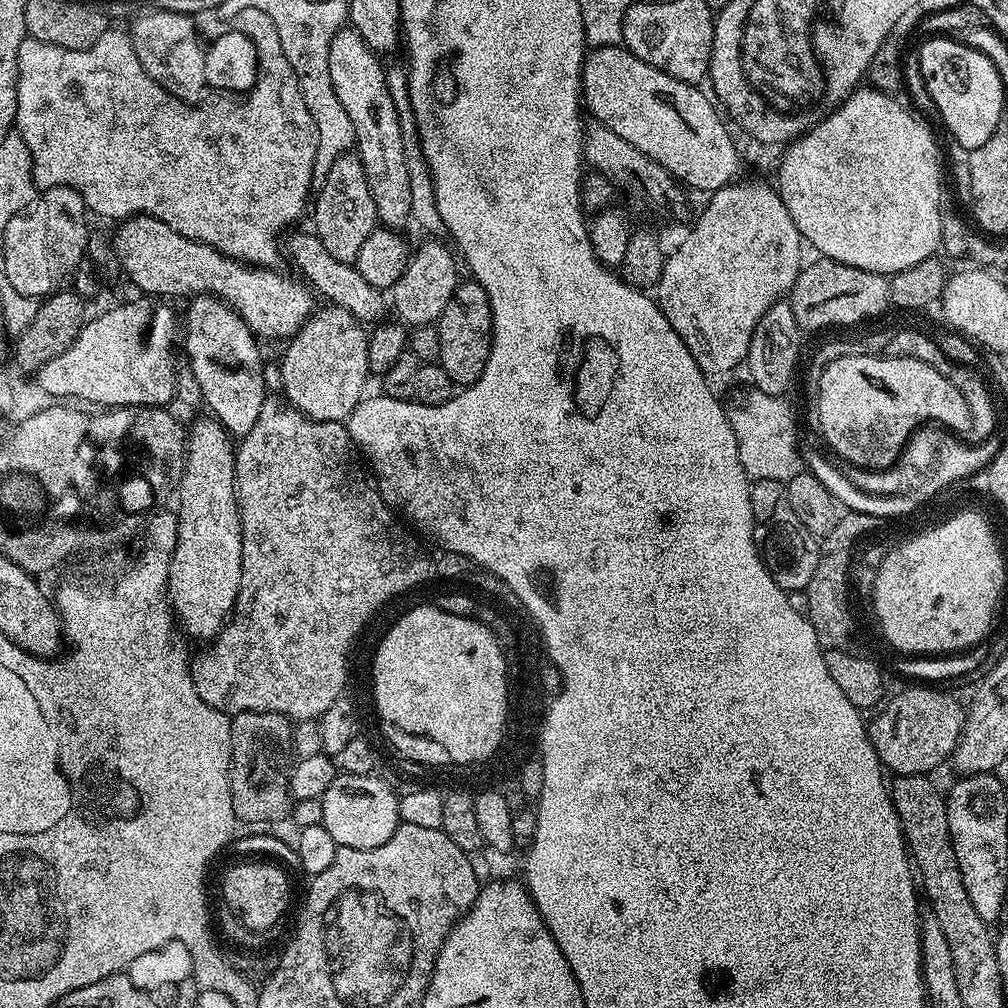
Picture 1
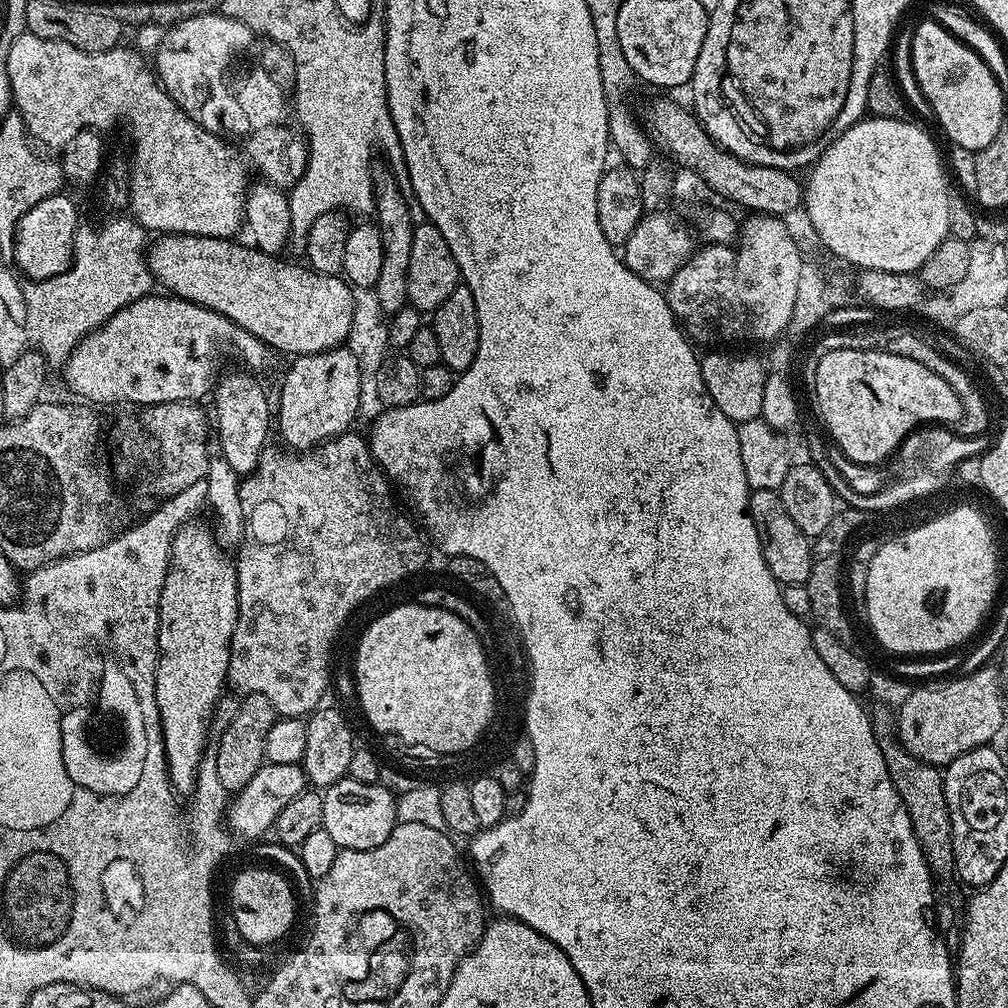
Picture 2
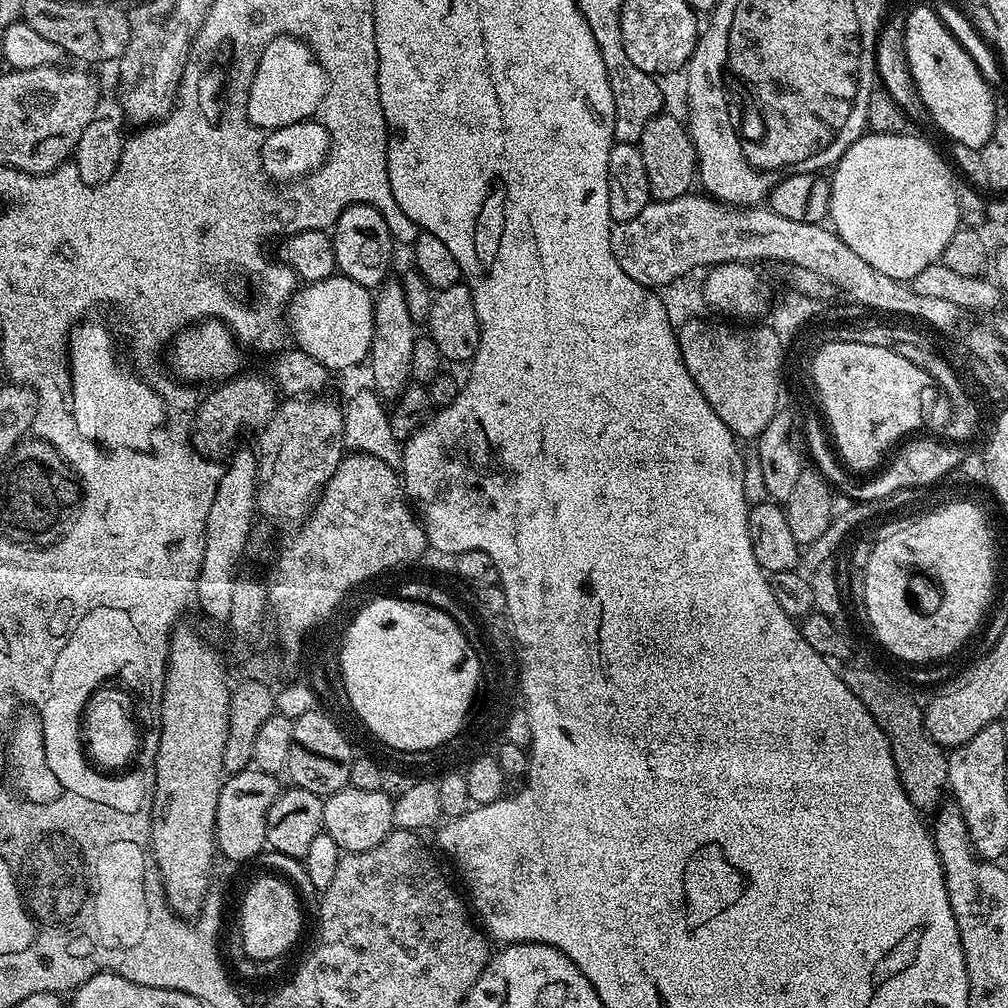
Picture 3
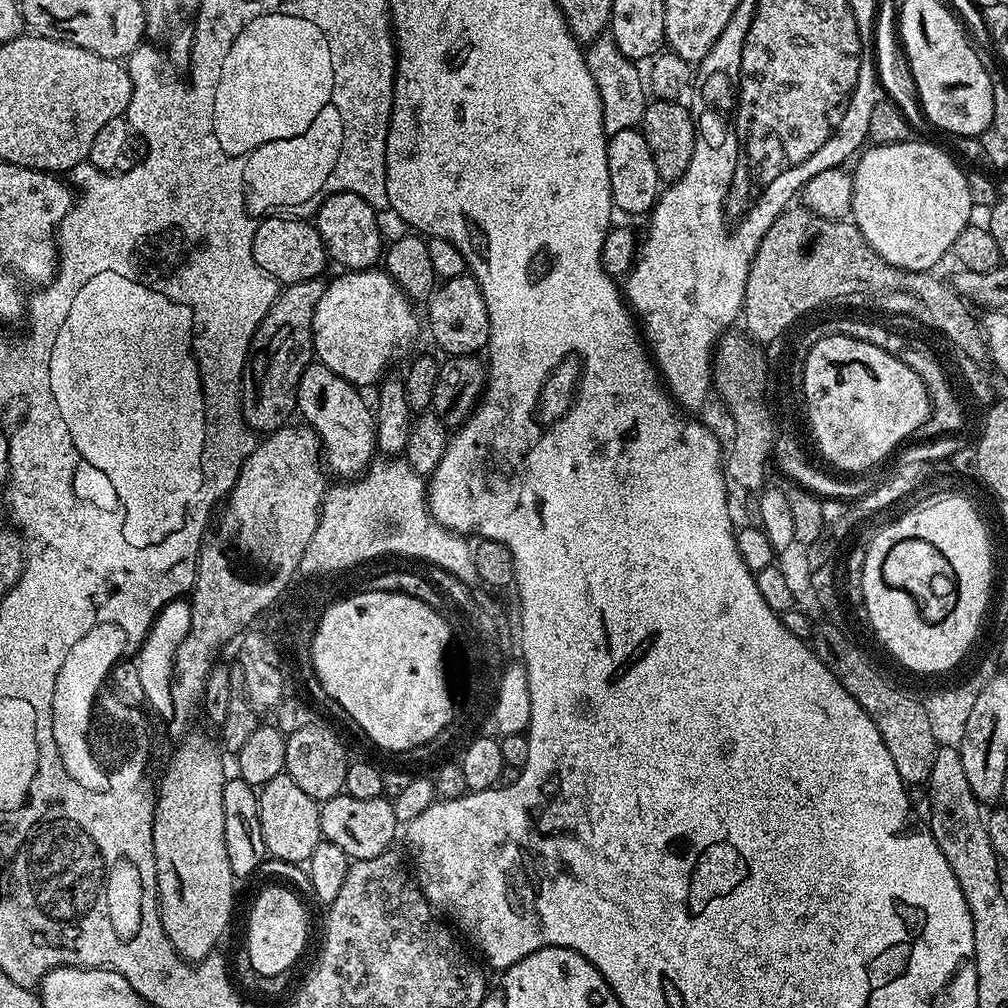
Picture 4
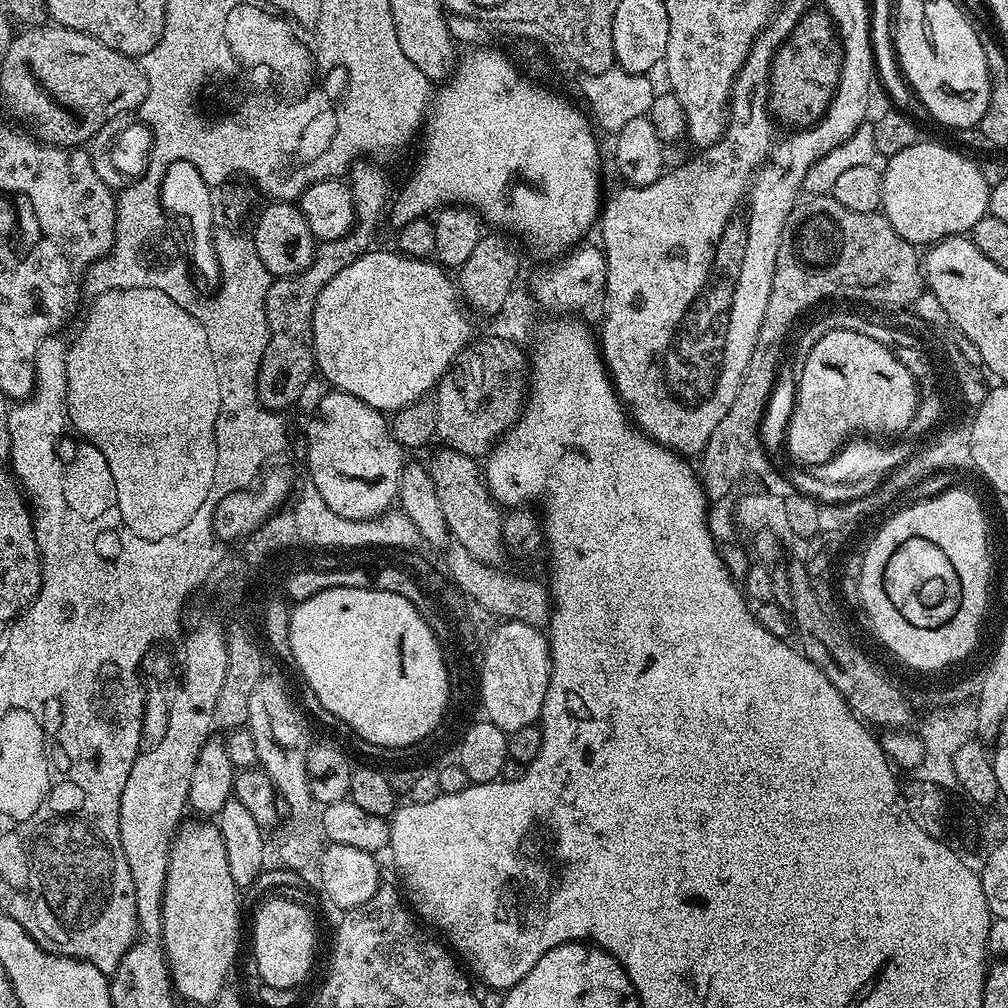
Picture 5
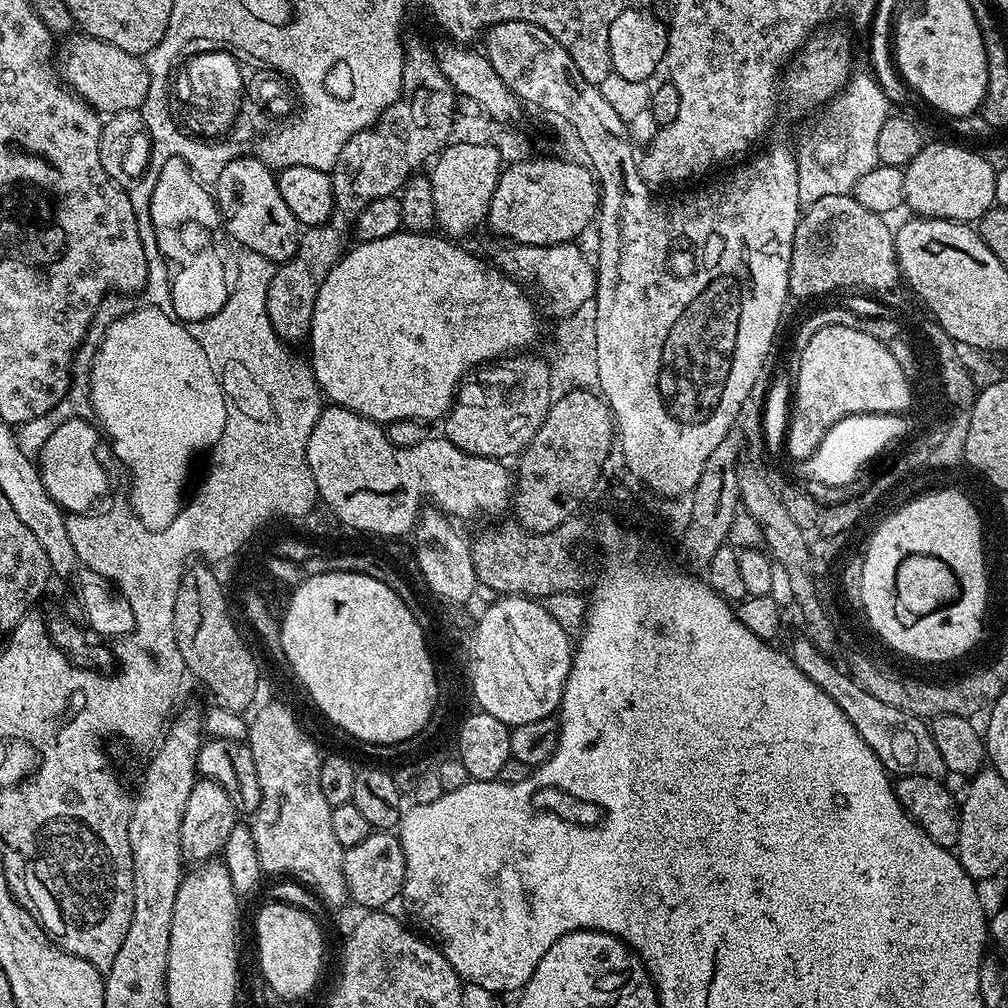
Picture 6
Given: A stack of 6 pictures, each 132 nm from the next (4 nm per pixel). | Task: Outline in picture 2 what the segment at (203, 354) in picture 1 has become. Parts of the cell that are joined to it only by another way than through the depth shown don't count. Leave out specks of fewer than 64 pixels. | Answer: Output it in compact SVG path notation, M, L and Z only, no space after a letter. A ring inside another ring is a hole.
M247 370L228 372L221 375L214 384L216 396L216 416L214 412L214 432L220 437L222 454L238 477L243 478L256 469L256 463L264 452L268 440L268 420L270 424L270 404L260 389L255 375Z

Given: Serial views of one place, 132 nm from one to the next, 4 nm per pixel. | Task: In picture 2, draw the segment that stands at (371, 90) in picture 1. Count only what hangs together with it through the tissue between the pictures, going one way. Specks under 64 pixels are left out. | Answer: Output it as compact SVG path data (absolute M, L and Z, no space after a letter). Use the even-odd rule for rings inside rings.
M377 167L372 174L372 190L374 193L374 223L380 231L380 245L382 246L382 270L378 270L378 282L375 294L378 306L384 314L391 314L402 310L408 304L406 290L406 274L410 270L410 249L414 243L416 224L412 220L412 212L408 209L409 197L400 193L397 177L393 176L387 167Z

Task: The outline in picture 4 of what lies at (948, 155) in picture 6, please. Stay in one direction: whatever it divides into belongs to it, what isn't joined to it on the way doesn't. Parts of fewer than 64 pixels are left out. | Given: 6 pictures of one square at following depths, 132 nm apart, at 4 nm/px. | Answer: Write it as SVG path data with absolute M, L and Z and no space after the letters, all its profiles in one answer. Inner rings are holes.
M913 138L901 144L877 144L869 147L869 152L864 150L859 153L858 159L855 161L855 164L857 163L856 168L854 167L854 171L852 172L852 185L854 186L852 214L850 217L852 223L861 231L865 242L889 263L890 266L900 268L906 272L927 272L935 269L935 264L944 255L947 257L951 253L952 243L958 238L958 234L962 234L962 230L968 227L970 221L973 219L972 215L974 215L972 199L970 198L970 186L968 185L968 177L965 169L960 169L942 149L935 148L932 144L923 144L920 140L923 139Z

